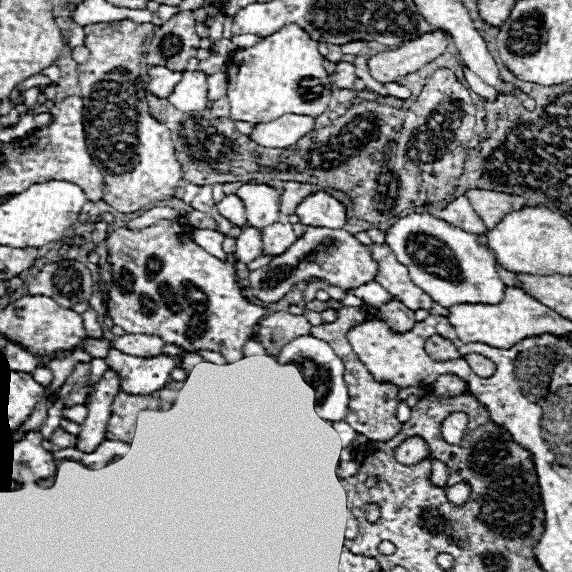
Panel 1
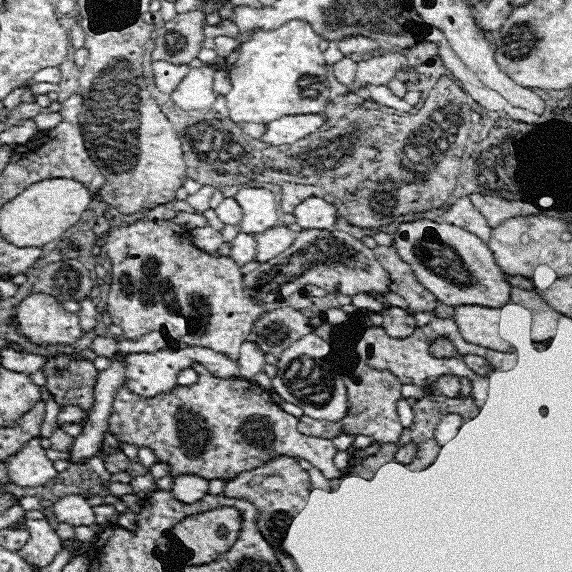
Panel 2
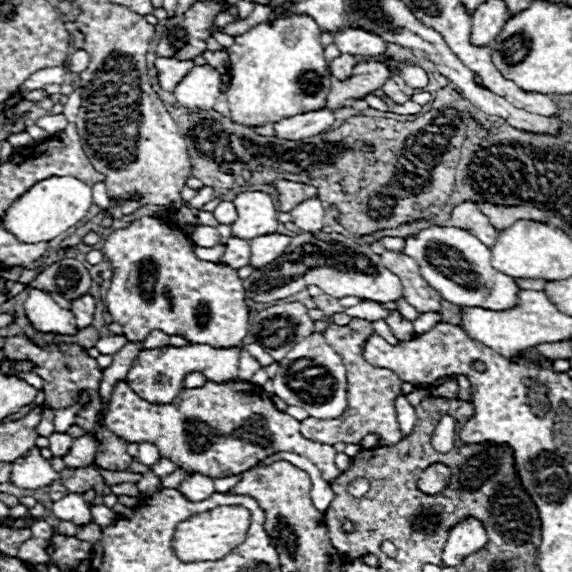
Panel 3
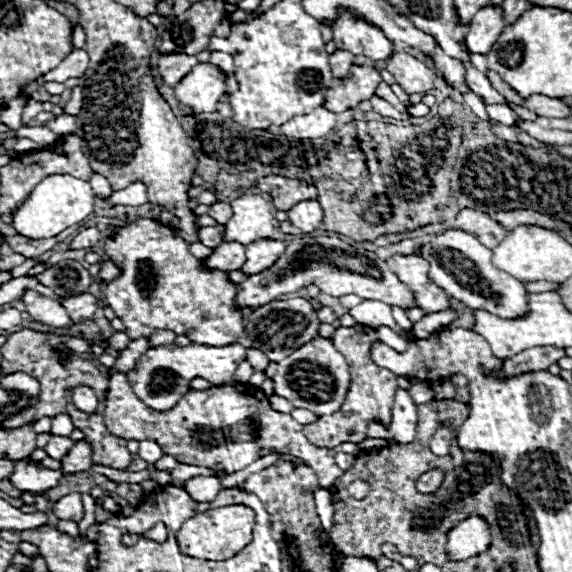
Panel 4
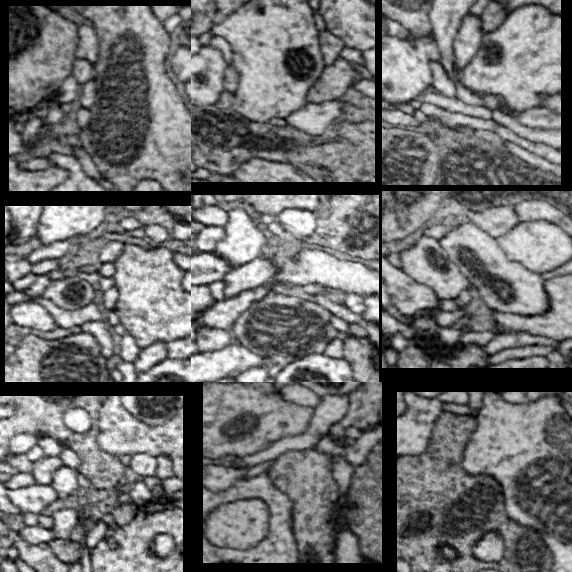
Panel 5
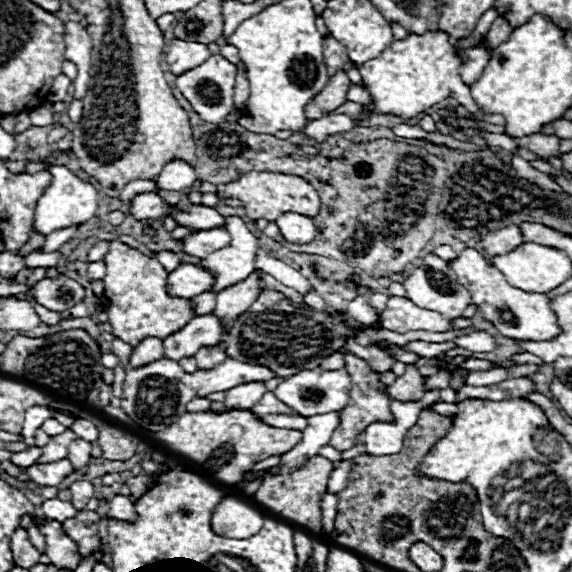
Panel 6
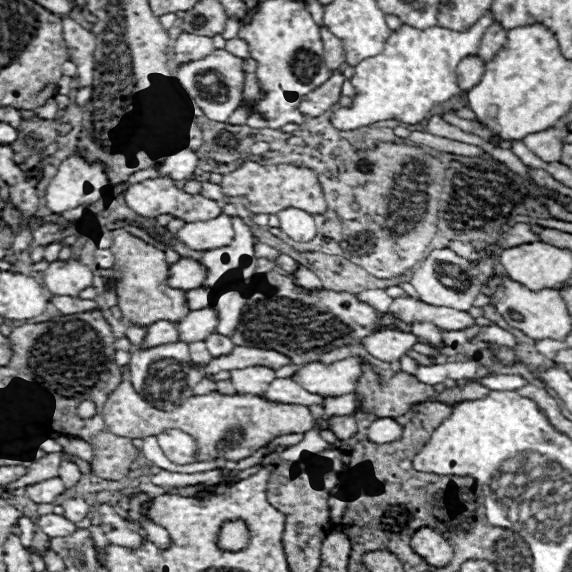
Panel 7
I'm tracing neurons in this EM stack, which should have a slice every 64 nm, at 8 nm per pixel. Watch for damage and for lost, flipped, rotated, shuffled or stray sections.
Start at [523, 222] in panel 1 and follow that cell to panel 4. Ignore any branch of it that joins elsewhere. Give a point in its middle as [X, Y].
[532, 254]

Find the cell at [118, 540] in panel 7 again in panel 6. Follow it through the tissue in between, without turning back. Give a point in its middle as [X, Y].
[122, 508]

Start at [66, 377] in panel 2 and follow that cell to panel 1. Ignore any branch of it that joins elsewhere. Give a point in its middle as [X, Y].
[75, 391]

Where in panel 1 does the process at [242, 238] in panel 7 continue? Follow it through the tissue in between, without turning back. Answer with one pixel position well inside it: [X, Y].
[262, 202]

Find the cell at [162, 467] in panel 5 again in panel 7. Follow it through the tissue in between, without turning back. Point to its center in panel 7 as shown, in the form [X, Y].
[179, 448]

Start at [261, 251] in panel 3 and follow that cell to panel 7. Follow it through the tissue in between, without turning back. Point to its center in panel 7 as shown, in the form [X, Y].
[229, 303]

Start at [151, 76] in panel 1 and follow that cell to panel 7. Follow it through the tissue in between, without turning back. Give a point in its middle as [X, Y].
[189, 47]

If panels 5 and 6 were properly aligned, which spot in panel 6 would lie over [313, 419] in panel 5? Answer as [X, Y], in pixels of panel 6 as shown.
[294, 443]

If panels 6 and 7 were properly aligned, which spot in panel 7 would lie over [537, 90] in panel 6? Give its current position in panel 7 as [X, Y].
[538, 88]

